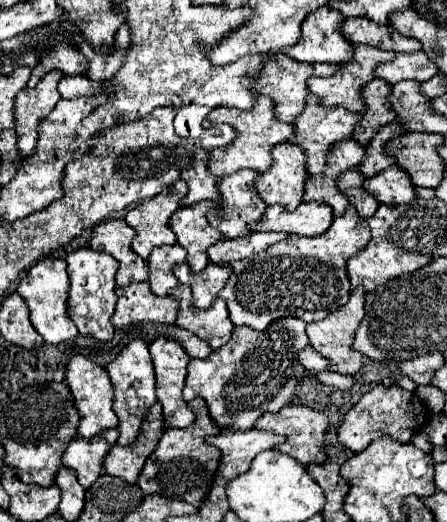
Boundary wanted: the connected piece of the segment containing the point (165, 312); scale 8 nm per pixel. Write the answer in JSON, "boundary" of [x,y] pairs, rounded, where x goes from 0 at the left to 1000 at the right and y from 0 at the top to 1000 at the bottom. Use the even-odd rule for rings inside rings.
{"boundary":[[[295,542],[286,550],[264,550],[264,584],[251,603],[251,623],[260,630],[286,626],[295,619],[336,615],[336,619],[362,619],[385,623],[398,600],[394,573],[376,569],[349,569],[336,561],[336,546],[327,542]]]}

